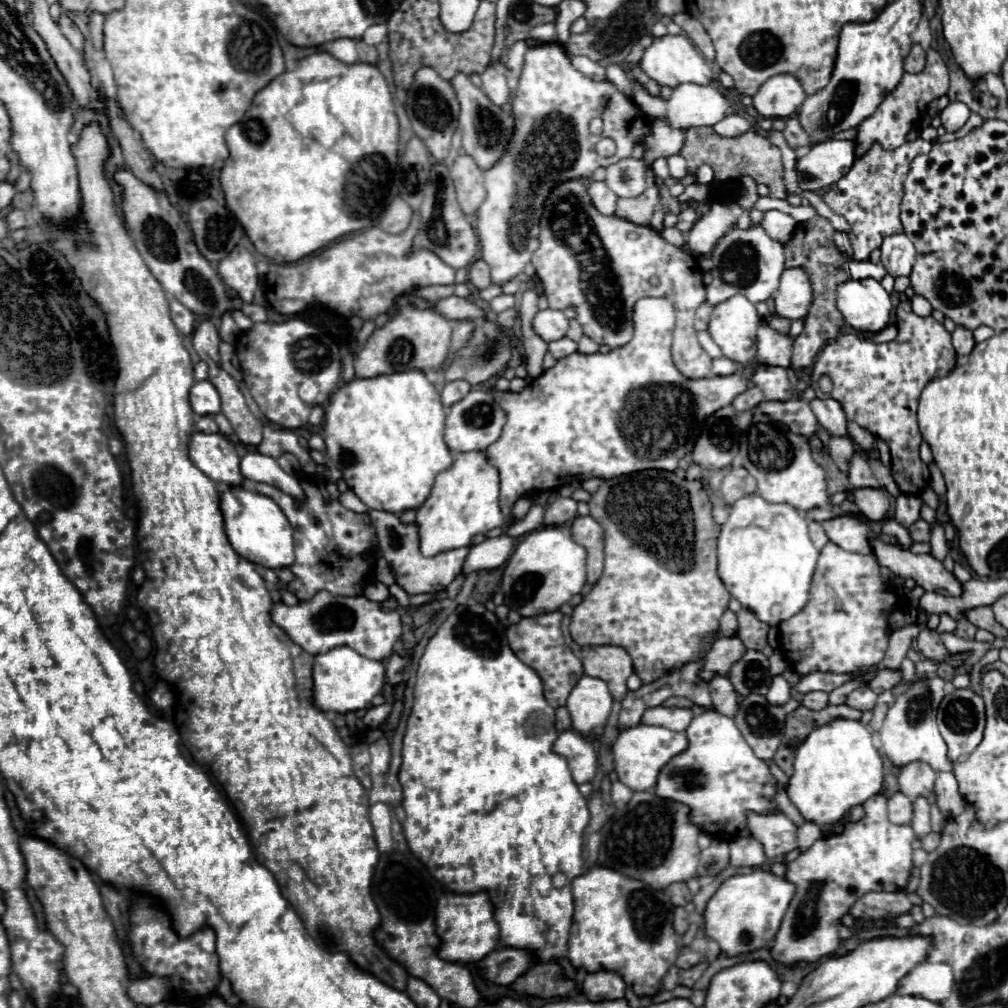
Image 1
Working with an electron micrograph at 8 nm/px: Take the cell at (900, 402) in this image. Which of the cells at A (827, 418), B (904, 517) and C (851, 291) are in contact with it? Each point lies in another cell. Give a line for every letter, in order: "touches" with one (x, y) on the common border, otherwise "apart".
A: touches (839, 404)
B: touches (911, 494)
C: touches (857, 331)

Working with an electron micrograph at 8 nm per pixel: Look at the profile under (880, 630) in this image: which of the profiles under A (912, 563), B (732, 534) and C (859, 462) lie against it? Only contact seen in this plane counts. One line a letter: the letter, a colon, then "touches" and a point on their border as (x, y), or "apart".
A: touches (876, 560)
B: touches (793, 615)
C: apart

